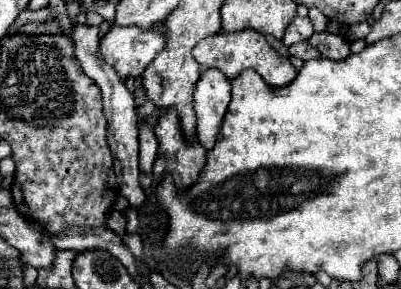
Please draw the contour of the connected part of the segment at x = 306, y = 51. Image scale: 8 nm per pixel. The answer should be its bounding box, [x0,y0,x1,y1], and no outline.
[289,40,319,60]

